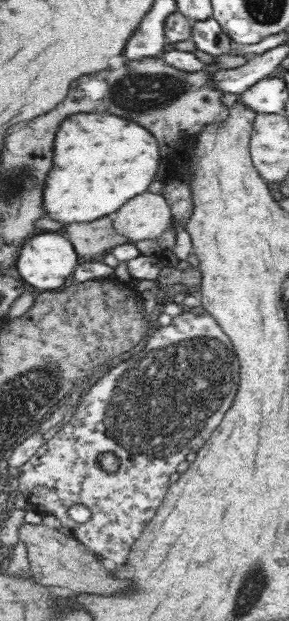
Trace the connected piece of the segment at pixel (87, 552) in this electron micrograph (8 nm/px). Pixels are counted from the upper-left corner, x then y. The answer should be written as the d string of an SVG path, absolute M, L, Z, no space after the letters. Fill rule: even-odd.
M23 522L18 529L18 541L28 551L32 577L39 585L69 587L77 594L89 592L109 595L125 589L125 583L121 583L122 579L112 577L112 572L103 566L99 554L94 553L75 537L65 536L59 530L42 523L33 525Z

